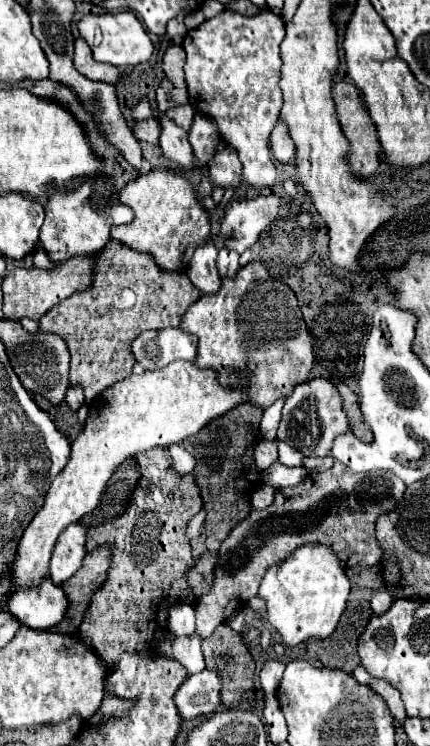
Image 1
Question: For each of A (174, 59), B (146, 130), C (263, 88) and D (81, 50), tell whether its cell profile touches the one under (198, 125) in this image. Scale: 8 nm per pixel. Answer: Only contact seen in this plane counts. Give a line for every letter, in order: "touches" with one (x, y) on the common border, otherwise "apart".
A: apart
B: apart
C: touches (212, 121)
D: apart

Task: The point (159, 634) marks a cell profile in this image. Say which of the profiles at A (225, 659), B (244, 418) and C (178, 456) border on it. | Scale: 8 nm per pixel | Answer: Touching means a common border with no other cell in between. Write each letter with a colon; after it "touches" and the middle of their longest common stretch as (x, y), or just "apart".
A: apart
B: touches (198, 489)
C: touches (172, 465)

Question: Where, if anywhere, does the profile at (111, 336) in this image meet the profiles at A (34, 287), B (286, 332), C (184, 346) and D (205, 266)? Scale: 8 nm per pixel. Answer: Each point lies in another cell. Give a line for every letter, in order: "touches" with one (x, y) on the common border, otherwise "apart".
A: touches (72, 293)
B: touches (186, 309)
C: touches (141, 332)
D: touches (192, 283)

